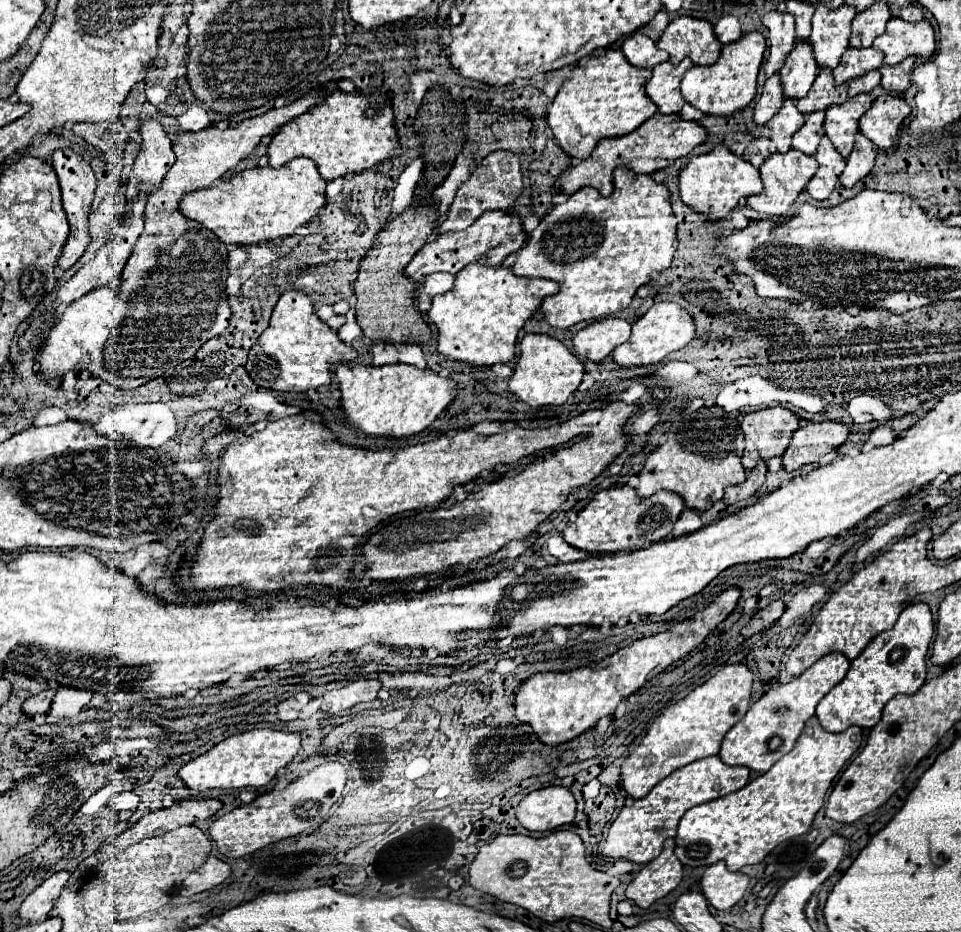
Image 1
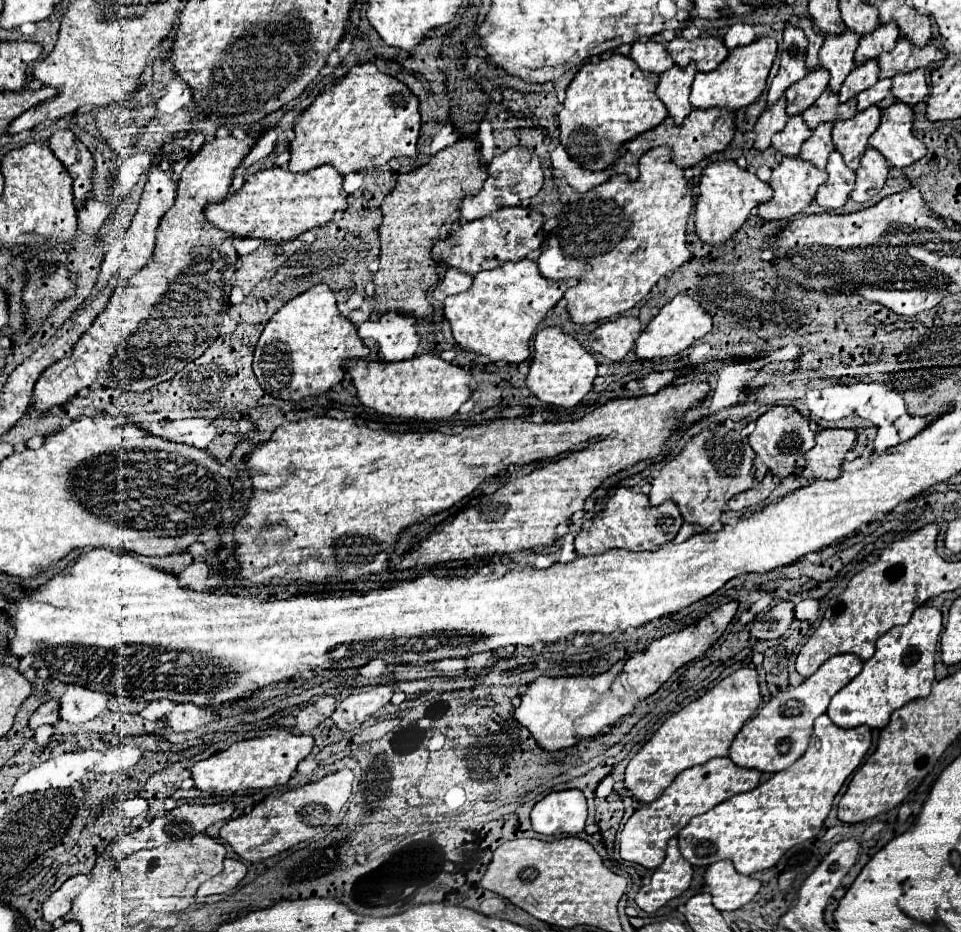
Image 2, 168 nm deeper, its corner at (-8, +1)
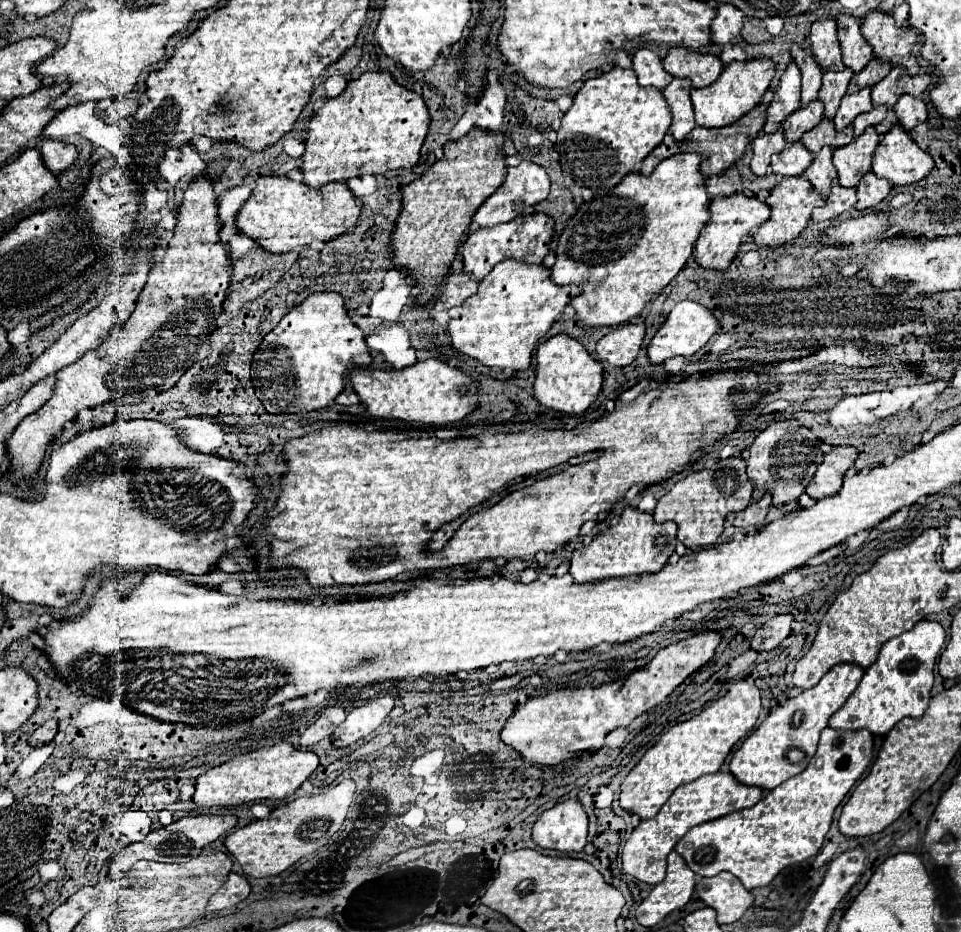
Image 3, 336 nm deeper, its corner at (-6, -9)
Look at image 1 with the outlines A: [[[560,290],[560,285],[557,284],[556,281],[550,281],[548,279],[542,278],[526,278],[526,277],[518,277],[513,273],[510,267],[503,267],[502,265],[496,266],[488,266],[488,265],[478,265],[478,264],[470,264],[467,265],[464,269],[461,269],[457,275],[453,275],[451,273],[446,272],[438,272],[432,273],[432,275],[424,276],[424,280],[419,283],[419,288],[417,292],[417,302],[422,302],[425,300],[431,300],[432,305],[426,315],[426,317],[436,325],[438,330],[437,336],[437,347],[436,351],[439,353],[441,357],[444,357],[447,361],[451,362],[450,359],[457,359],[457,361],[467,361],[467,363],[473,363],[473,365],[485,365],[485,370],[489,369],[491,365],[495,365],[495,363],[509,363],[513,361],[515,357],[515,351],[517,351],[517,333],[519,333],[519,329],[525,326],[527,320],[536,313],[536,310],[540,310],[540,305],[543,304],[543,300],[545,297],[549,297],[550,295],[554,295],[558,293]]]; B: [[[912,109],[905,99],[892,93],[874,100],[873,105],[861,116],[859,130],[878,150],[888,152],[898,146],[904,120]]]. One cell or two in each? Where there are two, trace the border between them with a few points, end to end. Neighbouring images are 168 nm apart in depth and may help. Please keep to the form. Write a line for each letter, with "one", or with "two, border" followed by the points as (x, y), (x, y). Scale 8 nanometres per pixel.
A: two, border (456, 275), (453, 287), (437, 294), (431, 300)
B: one

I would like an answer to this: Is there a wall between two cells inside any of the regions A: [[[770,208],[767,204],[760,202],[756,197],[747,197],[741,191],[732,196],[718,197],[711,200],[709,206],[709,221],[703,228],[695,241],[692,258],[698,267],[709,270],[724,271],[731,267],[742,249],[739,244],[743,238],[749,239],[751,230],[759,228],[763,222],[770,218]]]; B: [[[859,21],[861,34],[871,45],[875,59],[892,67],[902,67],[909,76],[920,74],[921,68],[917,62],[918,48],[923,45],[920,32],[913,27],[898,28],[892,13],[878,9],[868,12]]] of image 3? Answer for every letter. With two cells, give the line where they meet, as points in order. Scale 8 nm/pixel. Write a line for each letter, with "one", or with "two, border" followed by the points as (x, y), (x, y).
A: one
B: one

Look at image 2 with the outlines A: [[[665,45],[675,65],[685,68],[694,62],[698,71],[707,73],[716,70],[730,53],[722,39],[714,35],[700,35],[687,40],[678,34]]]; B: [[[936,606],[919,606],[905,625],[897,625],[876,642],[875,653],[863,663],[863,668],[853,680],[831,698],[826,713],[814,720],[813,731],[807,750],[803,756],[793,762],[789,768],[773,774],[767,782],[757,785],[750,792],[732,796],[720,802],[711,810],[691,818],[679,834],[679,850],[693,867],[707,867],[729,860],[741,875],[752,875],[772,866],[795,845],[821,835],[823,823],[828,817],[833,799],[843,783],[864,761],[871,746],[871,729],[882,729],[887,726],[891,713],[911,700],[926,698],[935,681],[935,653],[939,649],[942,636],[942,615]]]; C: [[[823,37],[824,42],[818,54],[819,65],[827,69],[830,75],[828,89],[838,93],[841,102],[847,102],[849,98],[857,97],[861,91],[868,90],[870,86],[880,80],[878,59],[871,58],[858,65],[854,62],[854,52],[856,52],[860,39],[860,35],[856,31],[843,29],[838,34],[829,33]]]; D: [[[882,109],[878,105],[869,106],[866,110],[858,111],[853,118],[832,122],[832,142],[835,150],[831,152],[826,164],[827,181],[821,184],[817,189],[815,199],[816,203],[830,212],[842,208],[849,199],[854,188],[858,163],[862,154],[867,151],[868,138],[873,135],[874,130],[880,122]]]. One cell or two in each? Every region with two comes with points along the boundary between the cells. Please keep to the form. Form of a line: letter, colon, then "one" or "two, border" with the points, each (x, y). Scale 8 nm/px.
A: one
B: two, border (826, 712), (826, 715), (840, 727), (848, 728), (864, 724), (871, 728)
C: two, border (855, 64), (842, 81), (838, 92)
D: two, border (835, 149), (842, 155), (844, 163), (853, 170)

